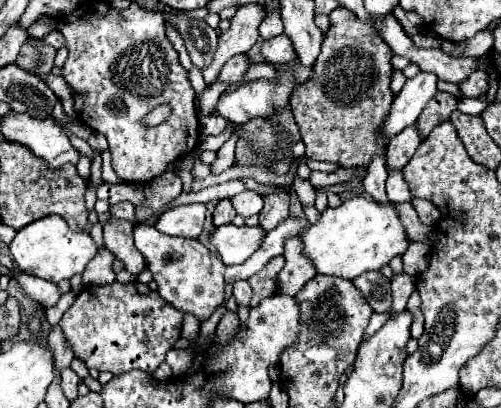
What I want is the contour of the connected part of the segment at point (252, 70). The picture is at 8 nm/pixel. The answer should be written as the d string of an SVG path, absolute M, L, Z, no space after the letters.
M251 62L251 66L249 66L249 70L247 70L247 74L245 74L245 78L239 82L239 84L233 84L227 92L231 92L233 88L237 88L237 86L241 86L241 84L245 84L245 82L249 82L249 80L259 80L259 78L265 78L265 80L277 80L277 70L275 70L275 66L271 66L271 64L253 64Z

